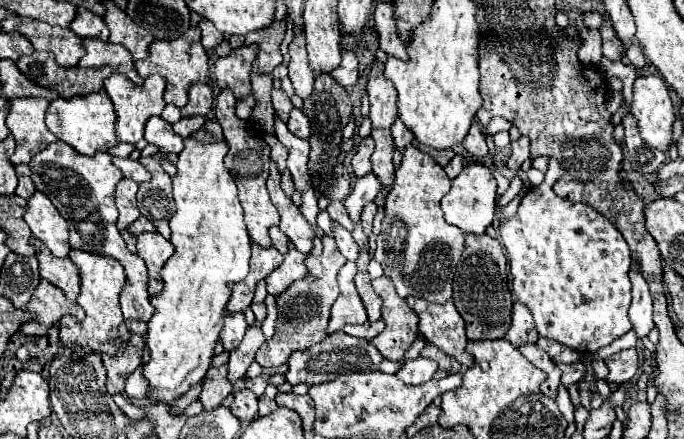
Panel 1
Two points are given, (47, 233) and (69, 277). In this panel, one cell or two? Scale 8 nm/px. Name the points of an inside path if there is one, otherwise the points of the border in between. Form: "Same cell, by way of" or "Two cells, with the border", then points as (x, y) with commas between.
Two cells, with the border (38, 239), (40, 239), (42, 243), (45, 243), (46, 247), (55, 256), (61, 258), (68, 256)

